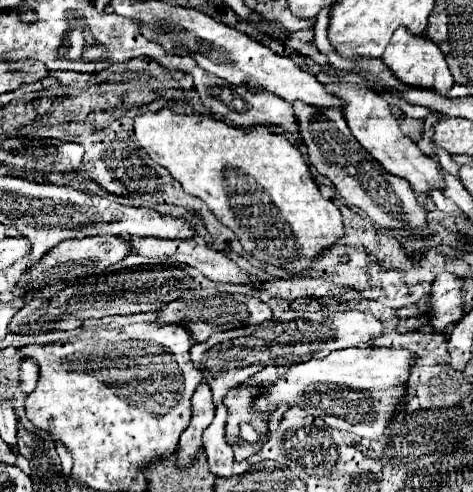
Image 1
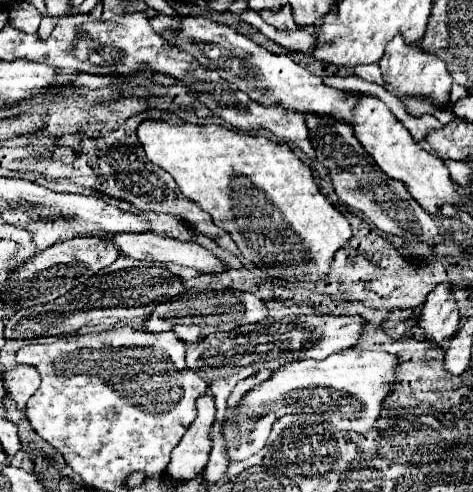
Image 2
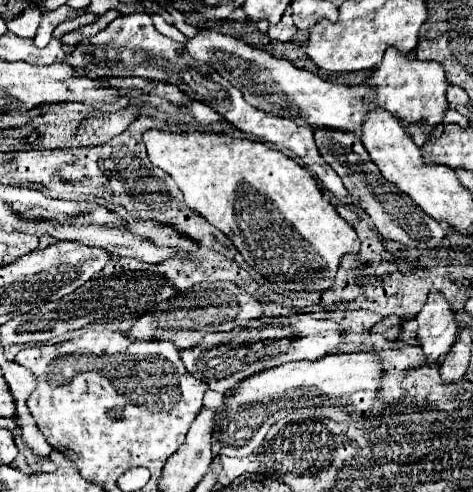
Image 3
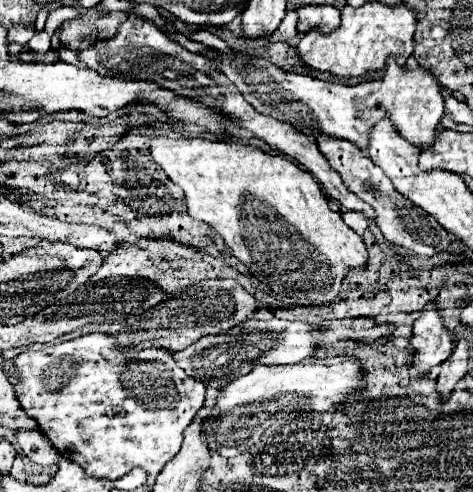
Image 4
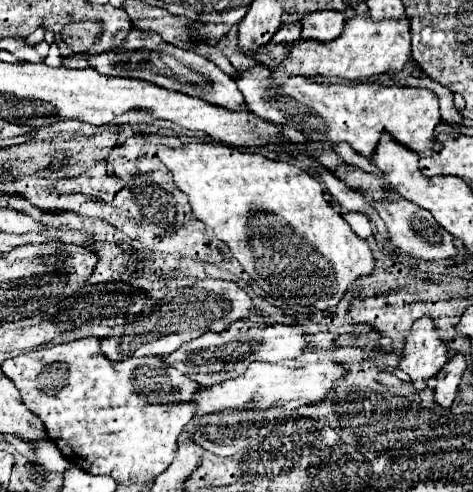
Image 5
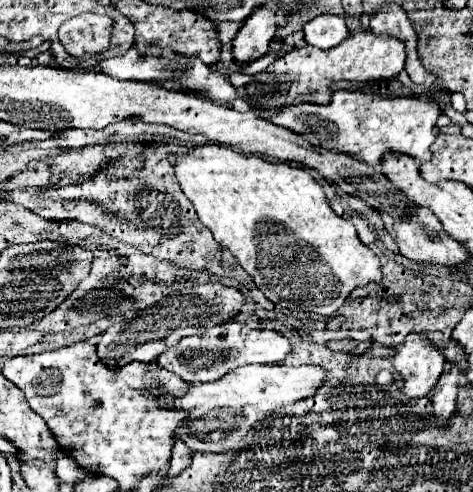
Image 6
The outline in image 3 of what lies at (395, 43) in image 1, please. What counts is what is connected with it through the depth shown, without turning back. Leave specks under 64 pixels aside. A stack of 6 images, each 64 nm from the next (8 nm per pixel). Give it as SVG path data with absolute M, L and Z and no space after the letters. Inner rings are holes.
M200 30L200 34L196 38L188 40L186 50L190 52L192 58L208 62L216 72L220 72L220 76L230 80L232 86L238 88L246 96L244 100L248 100L248 104L252 104L254 108L258 108L262 112L268 112L268 114L274 114L274 116L284 116L284 118L296 118L298 116L300 120L304 120L312 128L330 128L330 130L352 132L360 138L360 128L366 122L368 112L372 112L376 108L384 108L390 114L394 114L402 122L404 128L408 128L412 124L418 124L418 122L434 128L442 122L444 112L448 108L448 100L446 100L448 82L444 80L444 70L440 68L440 64L422 62L418 58L410 58L410 54L402 56L400 52L396 52L396 48L388 48L380 68L372 74L372 78L366 78L358 86L346 86L342 82L326 82L326 80L314 76L312 72L294 68L288 60L274 58L264 50L256 50L256 48L252 48L252 46L232 38L232 36L220 34L216 30Z

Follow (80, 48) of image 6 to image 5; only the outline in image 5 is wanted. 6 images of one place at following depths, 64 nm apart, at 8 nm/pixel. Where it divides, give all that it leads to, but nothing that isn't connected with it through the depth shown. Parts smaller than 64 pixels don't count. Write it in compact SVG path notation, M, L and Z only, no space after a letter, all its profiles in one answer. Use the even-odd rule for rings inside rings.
M80 20L64 26L60 32L60 38L72 48L74 54L88 54L102 32L104 32L102 22Z

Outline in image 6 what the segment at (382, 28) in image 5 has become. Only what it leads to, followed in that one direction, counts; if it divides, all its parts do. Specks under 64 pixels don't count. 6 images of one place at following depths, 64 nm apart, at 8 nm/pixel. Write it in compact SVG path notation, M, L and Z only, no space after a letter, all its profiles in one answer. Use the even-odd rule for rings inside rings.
M362 30L362 32L352 32L344 44L330 48L328 52L320 52L318 48L304 46L304 48L294 48L286 52L282 58L278 58L270 70L264 70L256 76L248 76L235 70L230 70L229 80L236 86L236 92L240 98L244 98L250 106L256 96L256 104L262 110L268 112L278 112L286 106L294 104L330 104L330 94L332 94L332 84L340 80L352 80L360 84L368 82L378 82L378 80L390 80L396 78L404 70L404 44L394 40L392 36L376 36L372 30ZM256 82L256 92L248 92L248 84Z

